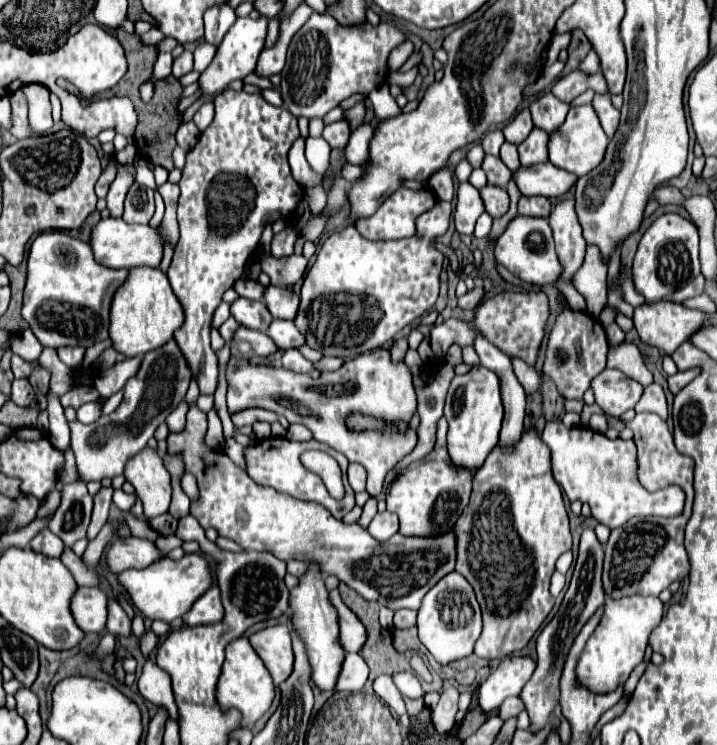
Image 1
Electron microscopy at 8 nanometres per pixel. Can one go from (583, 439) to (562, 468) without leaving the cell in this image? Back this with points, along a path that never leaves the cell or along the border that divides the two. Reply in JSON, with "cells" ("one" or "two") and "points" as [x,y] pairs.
{"cells":"one","points":[[573,454]]}

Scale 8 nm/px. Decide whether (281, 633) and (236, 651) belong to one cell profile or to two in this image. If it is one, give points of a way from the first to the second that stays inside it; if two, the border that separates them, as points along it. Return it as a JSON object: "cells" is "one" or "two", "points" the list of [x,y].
{"cells":"two","points":[[247,634],[251,646],[259,654],[261,660],[265,663],[266,669],[271,673],[275,686]]}

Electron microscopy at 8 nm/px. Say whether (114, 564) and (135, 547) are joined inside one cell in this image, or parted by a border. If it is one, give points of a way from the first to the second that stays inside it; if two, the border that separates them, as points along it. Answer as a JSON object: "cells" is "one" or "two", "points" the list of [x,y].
{"cells":"one","points":[[123,553]]}

